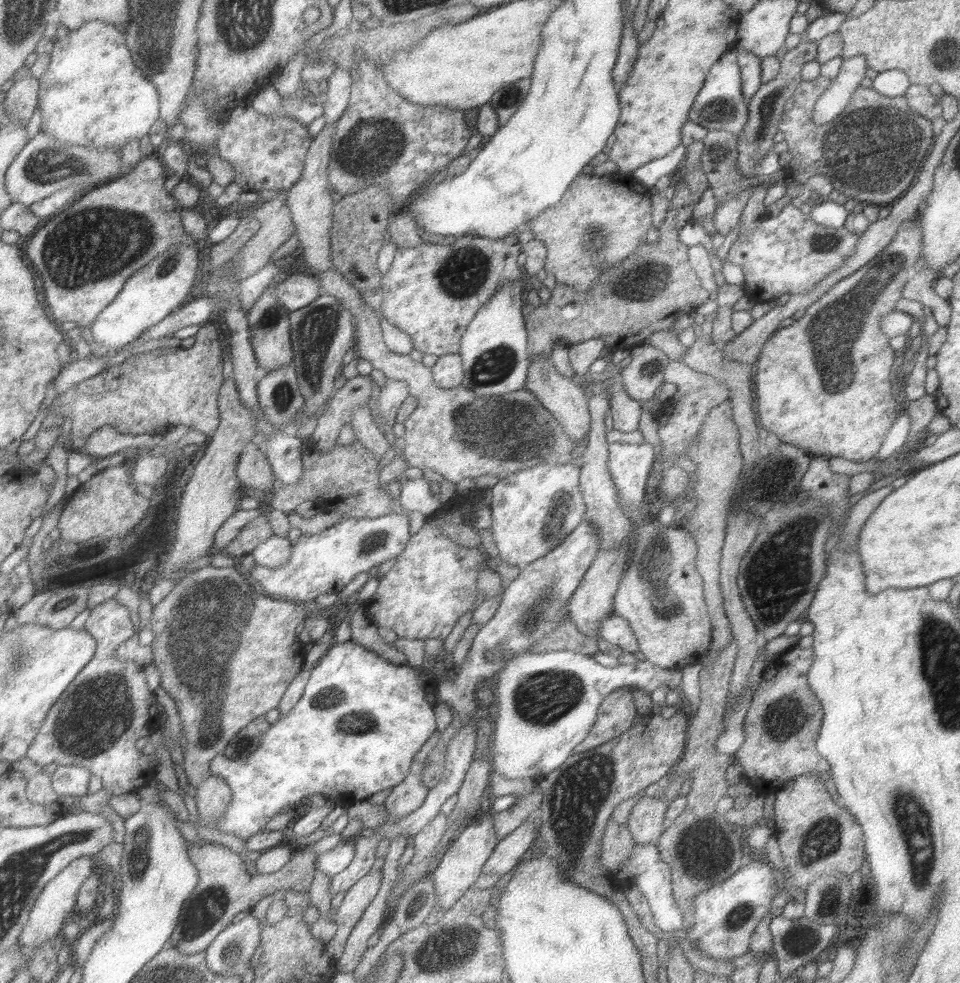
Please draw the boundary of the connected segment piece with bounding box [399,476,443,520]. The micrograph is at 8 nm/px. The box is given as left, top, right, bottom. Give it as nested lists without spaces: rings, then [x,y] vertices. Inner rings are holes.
[[[423,476],[419,480],[409,480],[401,486],[401,500],[403,508],[409,512],[417,510],[421,514],[425,514],[425,518],[433,518],[433,514],[437,514],[443,504],[439,502],[437,496],[431,494],[431,486],[429,486],[429,480]]]

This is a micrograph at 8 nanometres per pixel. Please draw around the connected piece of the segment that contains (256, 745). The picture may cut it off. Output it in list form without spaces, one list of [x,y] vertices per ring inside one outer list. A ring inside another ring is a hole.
[[[261,716],[259,720],[255,720],[247,728],[243,728],[243,732],[239,732],[239,736],[235,736],[231,746],[223,754],[227,758],[235,758],[235,760],[251,758],[251,754],[255,754],[255,750],[261,748],[263,740],[271,728],[273,728],[271,722],[267,722],[267,718]]]

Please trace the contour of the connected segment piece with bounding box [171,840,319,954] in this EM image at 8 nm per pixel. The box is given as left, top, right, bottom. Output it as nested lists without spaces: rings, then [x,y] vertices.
[[[197,840],[195,844],[189,844],[191,848],[191,862],[195,862],[195,868],[201,872],[199,886],[187,900],[183,908],[183,916],[179,918],[175,936],[171,940],[171,946],[177,948],[181,954],[199,954],[207,952],[211,944],[223,934],[227,928],[231,928],[235,916],[241,912],[253,912],[253,908],[265,900],[271,894],[293,890],[293,892],[311,892],[313,882],[317,878],[317,860],[319,856],[313,850],[303,850],[295,854],[295,858],[279,872],[275,874],[255,874],[251,876],[247,872],[247,864],[243,854],[233,852],[225,846],[219,846],[217,840],[203,842]]]

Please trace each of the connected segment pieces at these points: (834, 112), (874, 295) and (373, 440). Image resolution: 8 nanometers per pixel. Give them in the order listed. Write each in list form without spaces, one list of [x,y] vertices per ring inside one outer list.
[[[863,54],[843,60],[839,74],[829,82],[829,88],[819,96],[813,108],[813,122],[817,126],[833,122],[849,104],[853,92],[861,86],[865,78],[867,60]]]
[[[915,224],[915,228],[909,228],[909,230],[903,230],[903,228],[901,228],[899,234],[895,236],[895,240],[891,240],[891,244],[889,244],[885,250],[881,250],[869,264],[861,266],[859,270],[855,270],[855,274],[849,274],[849,276],[845,276],[843,280],[839,280],[835,286],[831,286],[823,296],[819,296],[819,298],[809,306],[809,310],[805,310],[805,314],[803,314],[799,320],[795,320],[795,324],[781,328],[779,332],[775,332],[775,334],[763,344],[763,350],[759,352],[759,358],[757,358],[757,364],[755,364],[755,366],[757,366],[757,372],[755,372],[755,376],[753,376],[755,402],[757,402],[757,424],[759,424],[761,430],[767,430],[767,432],[775,434],[783,444],[787,444],[787,446],[791,446],[791,448],[795,448],[795,450],[805,450],[805,452],[809,452],[813,458],[819,458],[819,456],[831,456],[831,458],[833,458],[833,456],[841,456],[841,458],[851,460],[851,462],[857,462],[857,464],[875,458],[877,450],[881,448],[881,444],[883,444],[883,440],[885,440],[885,436],[887,436],[887,432],[891,430],[893,420],[897,418],[897,414],[899,414],[899,410],[901,410],[901,404],[895,402],[893,396],[891,396],[891,366],[895,364],[895,358],[901,356],[901,352],[895,352],[895,350],[889,348],[889,338],[883,336],[879,324],[881,324],[881,320],[883,320],[887,314],[895,312],[895,306],[897,306],[897,302],[901,300],[901,292],[903,292],[905,284],[917,274],[917,272],[913,270],[913,266],[915,266],[915,262],[919,260],[921,250],[923,250],[923,232],[921,232],[921,228],[919,228],[917,224]]]
[[[367,406],[357,410],[357,414],[353,418],[353,428],[355,428],[357,440],[371,454],[375,454],[377,458],[385,458],[387,456],[391,444],[385,440],[385,432],[377,426],[377,422],[373,420],[373,414],[371,414],[371,410]]]

